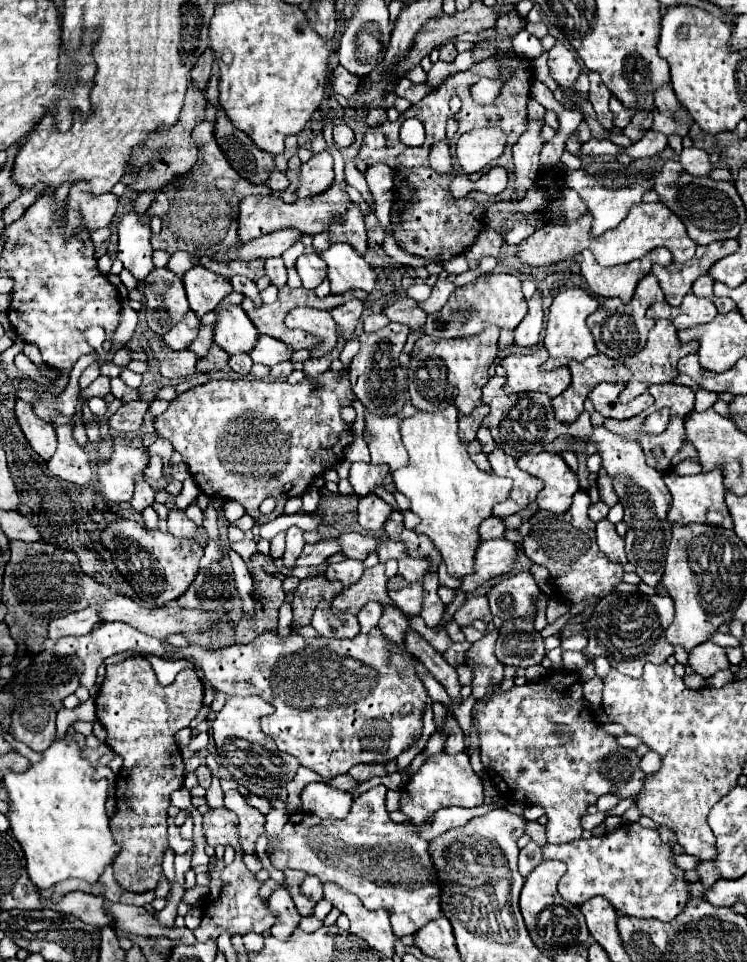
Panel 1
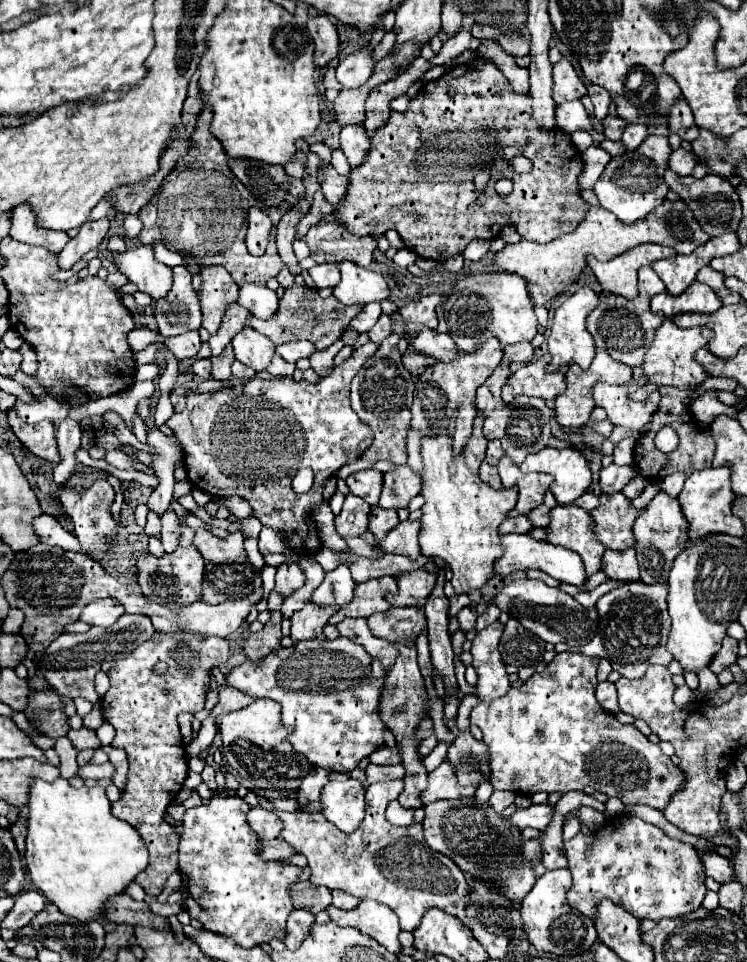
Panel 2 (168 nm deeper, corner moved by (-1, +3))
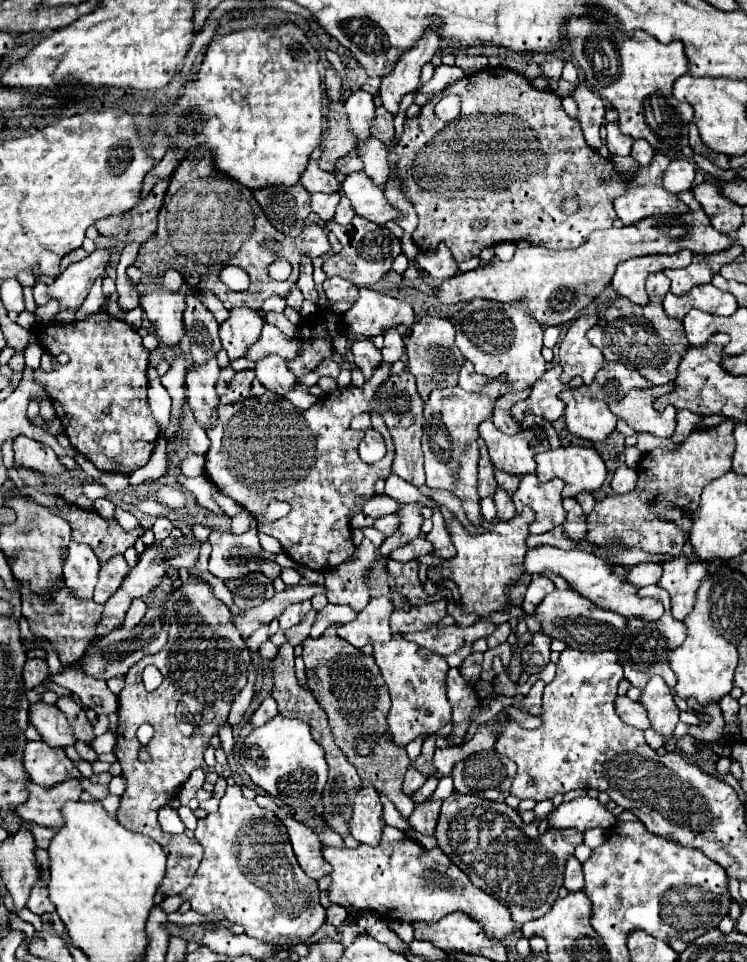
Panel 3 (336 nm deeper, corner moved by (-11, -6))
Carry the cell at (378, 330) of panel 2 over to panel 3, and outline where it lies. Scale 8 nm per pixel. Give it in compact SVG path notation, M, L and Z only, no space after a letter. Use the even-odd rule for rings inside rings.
M390 329L388 333L384 333L384 349L382 349L382 357L384 361L388 361L390 365L398 359L402 359L404 355L404 343L398 335L396 329Z

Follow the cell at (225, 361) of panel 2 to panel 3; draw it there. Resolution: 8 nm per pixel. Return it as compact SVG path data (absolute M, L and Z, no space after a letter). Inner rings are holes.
M248 369L248 371L238 371L232 385L228 387L226 395L220 397L220 403L222 405L230 405L230 403L238 403L242 399L246 399L250 395L250 387L252 387L252 381L254 381L254 371Z

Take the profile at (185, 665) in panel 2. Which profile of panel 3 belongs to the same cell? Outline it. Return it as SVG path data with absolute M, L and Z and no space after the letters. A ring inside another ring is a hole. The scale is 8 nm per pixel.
M190 577L182 589L170 593L166 611L172 617L166 647L156 655L148 655L138 661L126 673L126 685L118 695L120 725L116 733L118 745L114 755L122 765L126 791L122 795L116 819L126 829L144 833L162 845L168 865L160 891L166 895L180 895L190 885L202 861L202 847L186 835L164 833L158 823L158 809L176 797L178 789L188 781L194 769L204 765L208 741L228 721L230 707L248 681L250 651L240 637L240 631L232 625L230 609L212 595L210 585L198 581L196 577ZM144 665L154 665L164 675L162 685L152 693L148 693L142 683ZM182 715L190 715L194 719L196 731L190 737L176 731L178 717ZM142 723L150 723L154 727L152 741L144 745L150 761L138 759L142 743L136 739L136 729Z

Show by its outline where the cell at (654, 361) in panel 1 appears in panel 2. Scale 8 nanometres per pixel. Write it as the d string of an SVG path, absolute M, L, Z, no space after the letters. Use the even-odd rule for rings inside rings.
M664 318L660 328L656 330L656 336L644 356L642 372L648 378L648 382L656 386L678 386L678 388L696 388L708 374L702 370L700 364L694 360L694 352L702 346L706 346L712 338L712 330L702 328L678 328L670 318Z

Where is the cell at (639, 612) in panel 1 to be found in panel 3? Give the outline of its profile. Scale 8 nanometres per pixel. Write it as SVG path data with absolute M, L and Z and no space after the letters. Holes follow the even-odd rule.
M648 585L648 587L642 587L638 591L640 597L656 597L662 601L664 605L664 615L658 619L658 621L644 621L644 619L630 619L628 623L628 629L626 629L626 637L622 641L622 645L618 647L618 659L620 659L620 665L624 667L624 679L628 679L634 687L638 689L644 689L646 683L658 675L666 681L668 687L674 687L676 685L676 675L674 671L670 669L670 663L668 663L668 653L672 649L676 649L678 645L682 645L682 641L686 639L686 629L684 629L684 623L682 621L676 621L670 613L670 595L660 589L658 585Z

